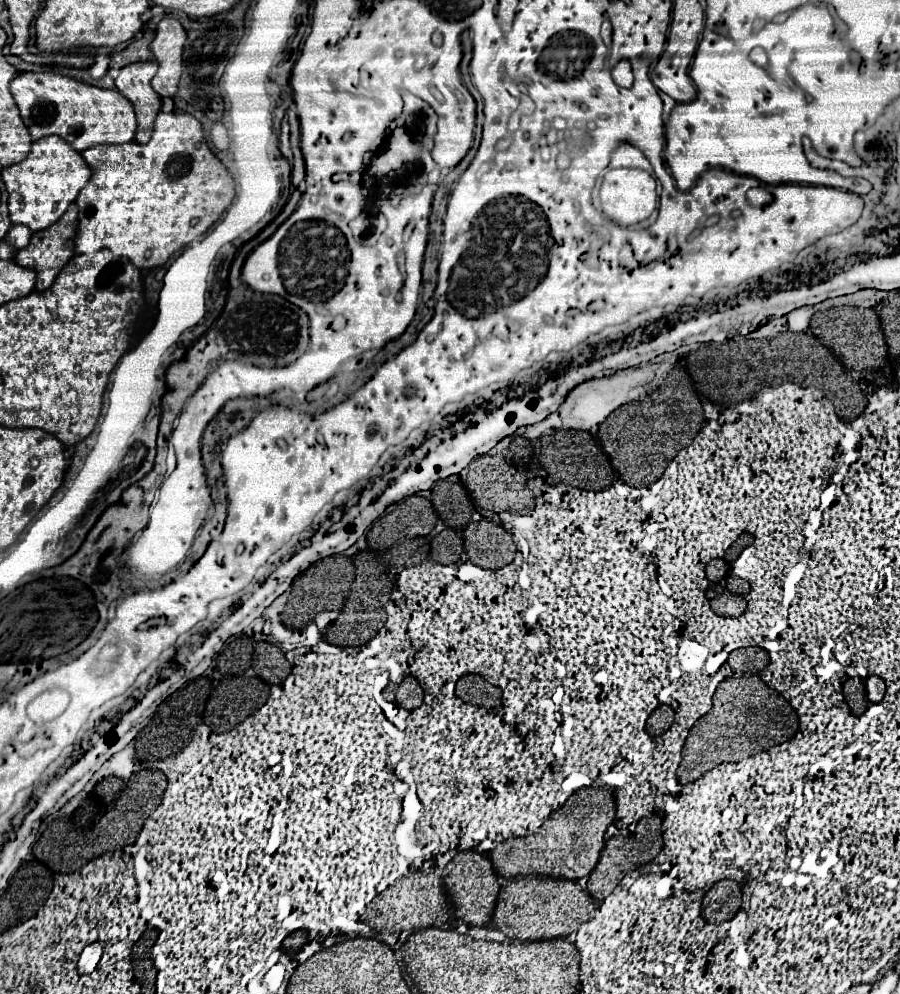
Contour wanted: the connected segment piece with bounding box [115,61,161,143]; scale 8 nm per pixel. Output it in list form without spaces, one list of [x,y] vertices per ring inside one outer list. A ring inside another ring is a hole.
[[[137,61],[121,69],[115,85],[121,95],[125,95],[137,115],[137,135],[135,141],[147,143],[153,135],[155,117],[161,111],[161,97],[153,91],[151,79],[157,73],[157,61]]]

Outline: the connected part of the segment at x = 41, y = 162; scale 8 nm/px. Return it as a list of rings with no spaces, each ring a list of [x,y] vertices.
[[[51,135],[33,141],[29,155],[21,163],[5,167],[1,177],[9,191],[11,221],[27,225],[31,231],[41,231],[53,225],[77,199],[79,191],[91,177],[91,167],[85,163],[79,151],[71,149],[71,145],[65,143],[59,135]]]

